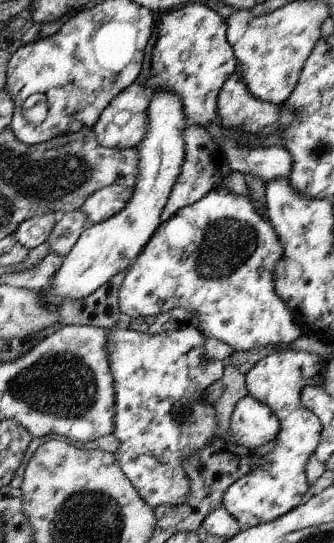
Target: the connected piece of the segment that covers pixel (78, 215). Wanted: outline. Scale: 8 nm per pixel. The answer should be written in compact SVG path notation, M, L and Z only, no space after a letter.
M83 209L66 212L61 220L57 222L48 238L49 251L53 251L62 257L69 254L87 226L88 216L86 212L83 212Z

